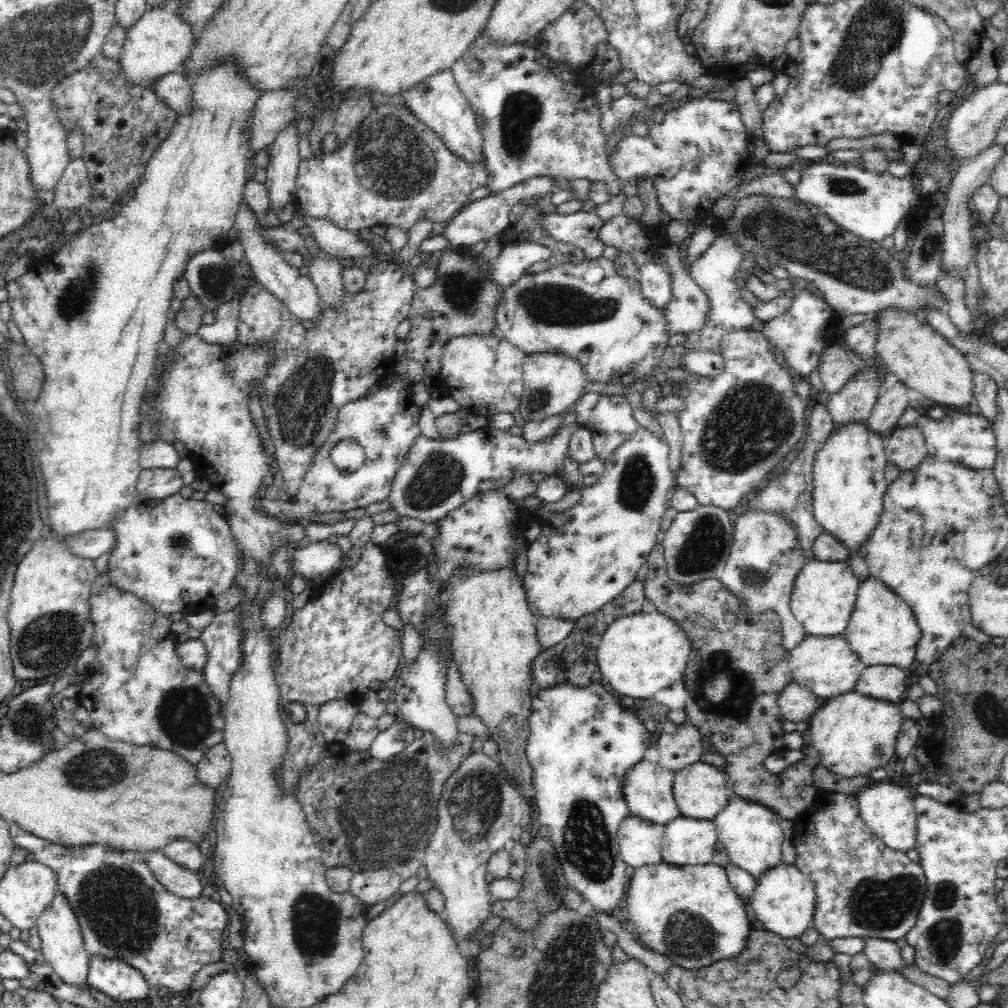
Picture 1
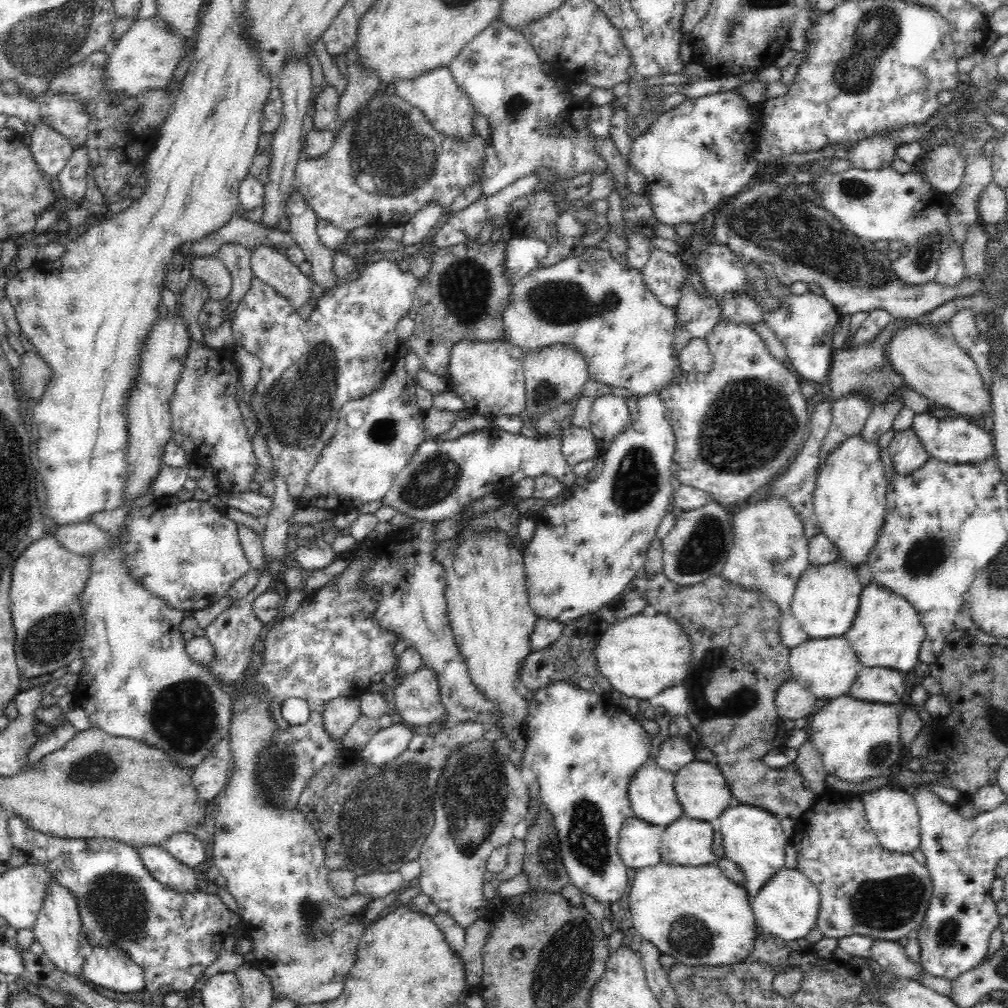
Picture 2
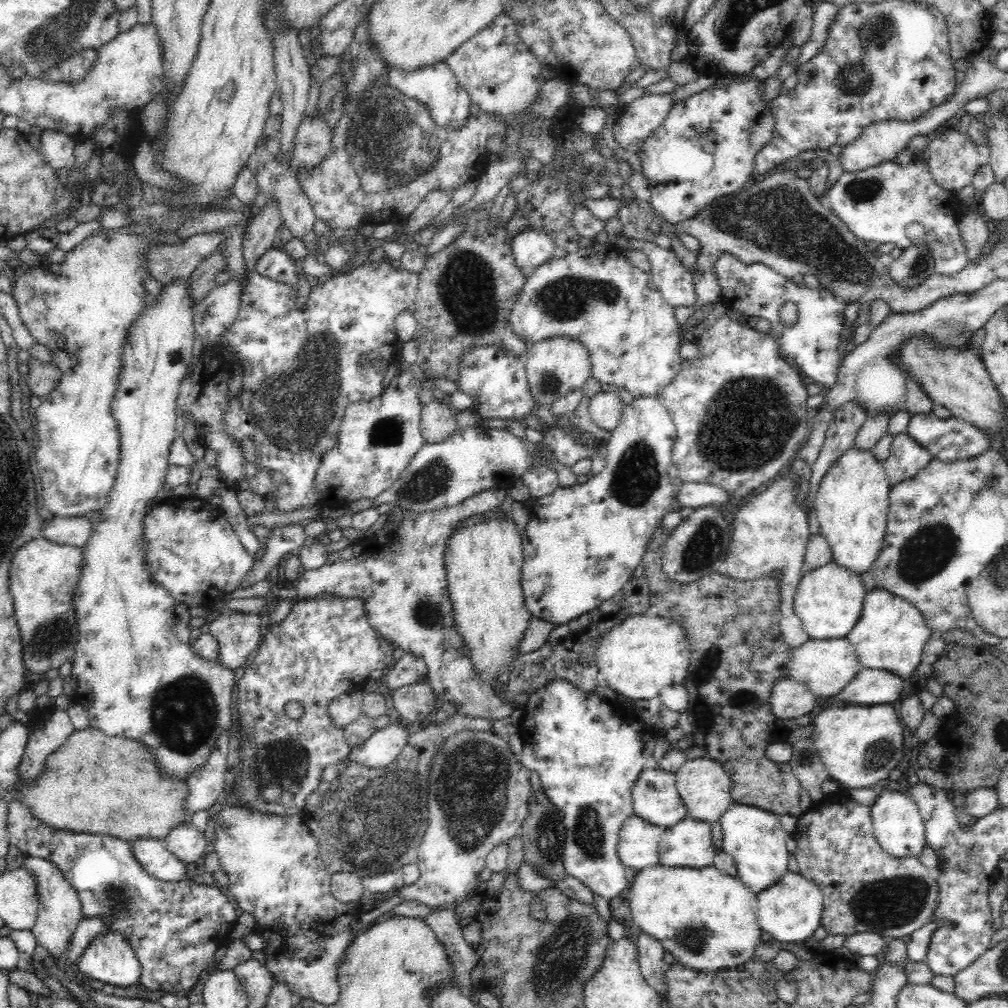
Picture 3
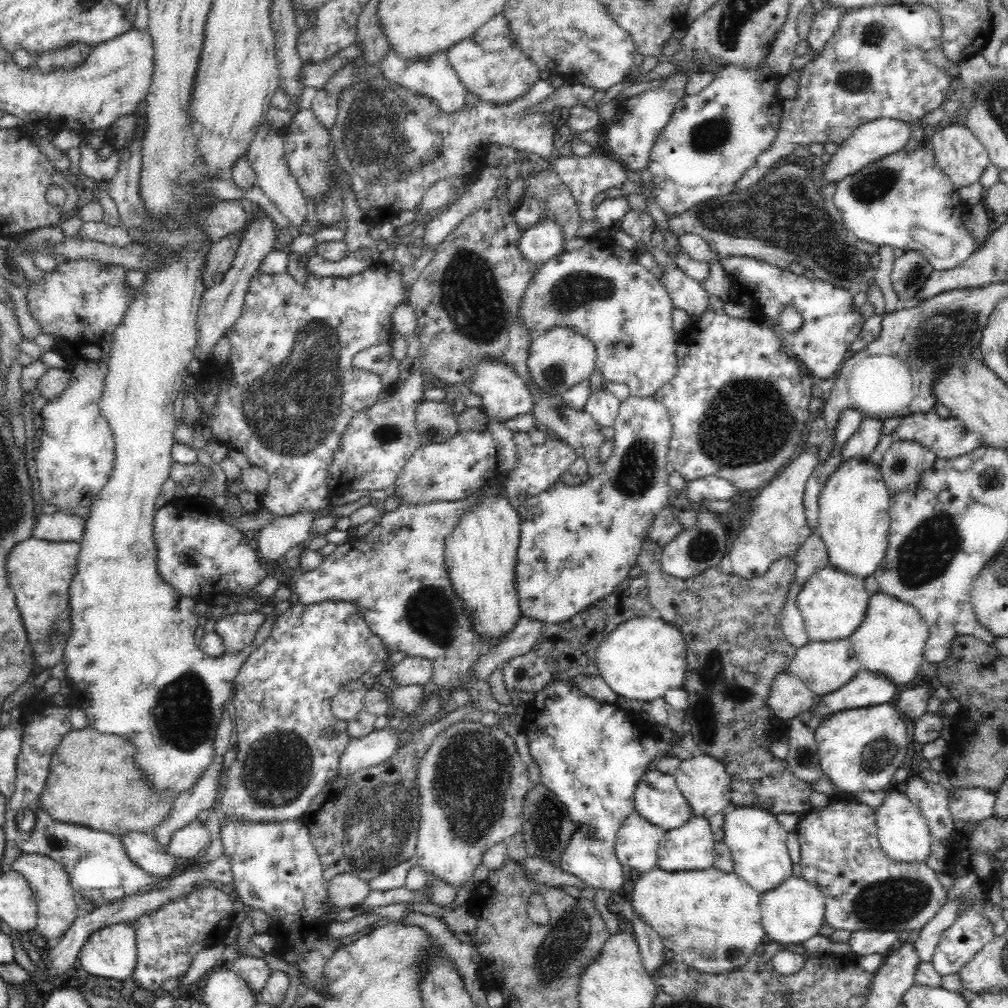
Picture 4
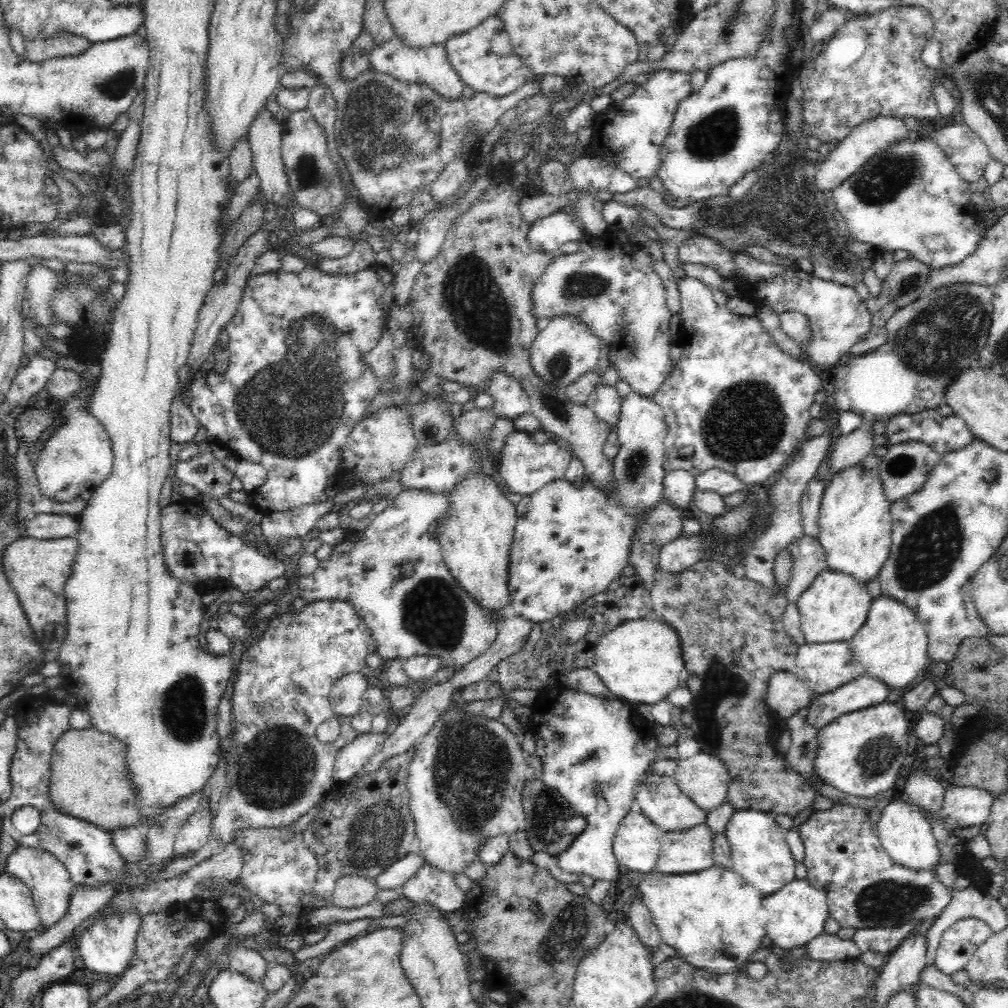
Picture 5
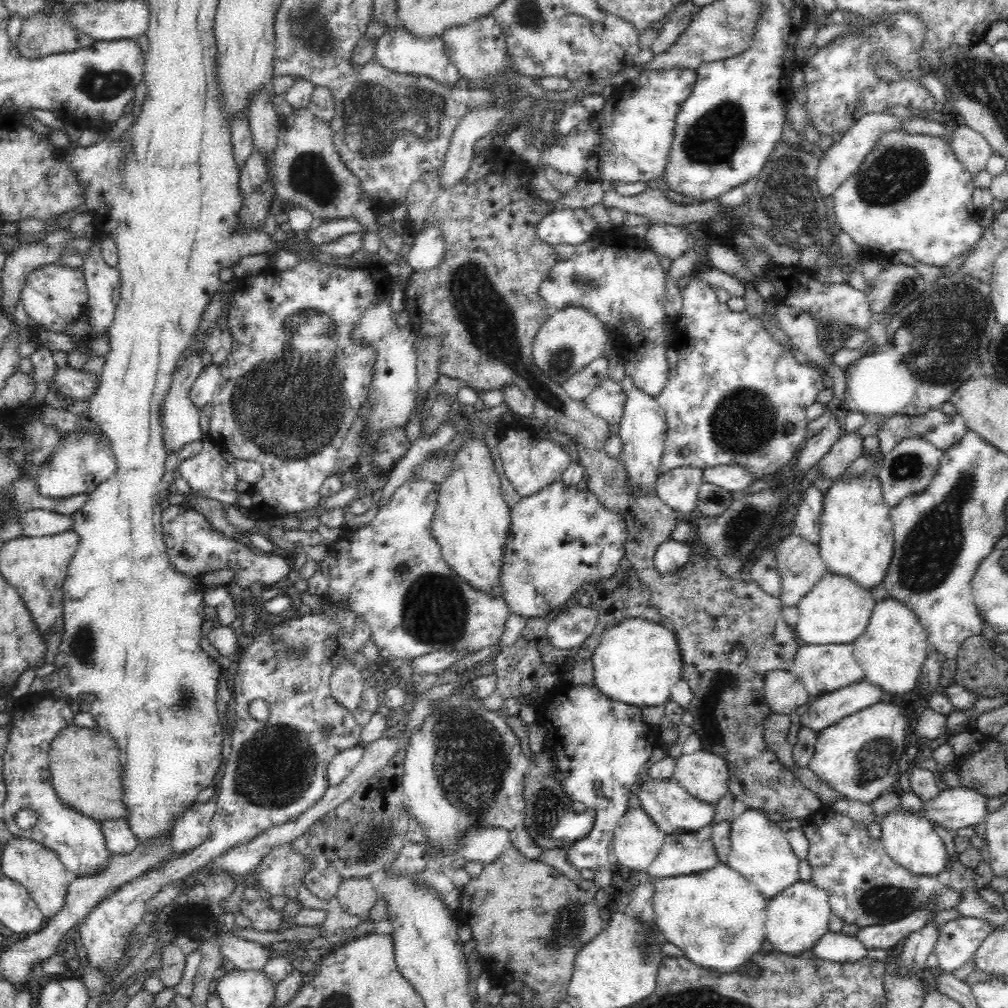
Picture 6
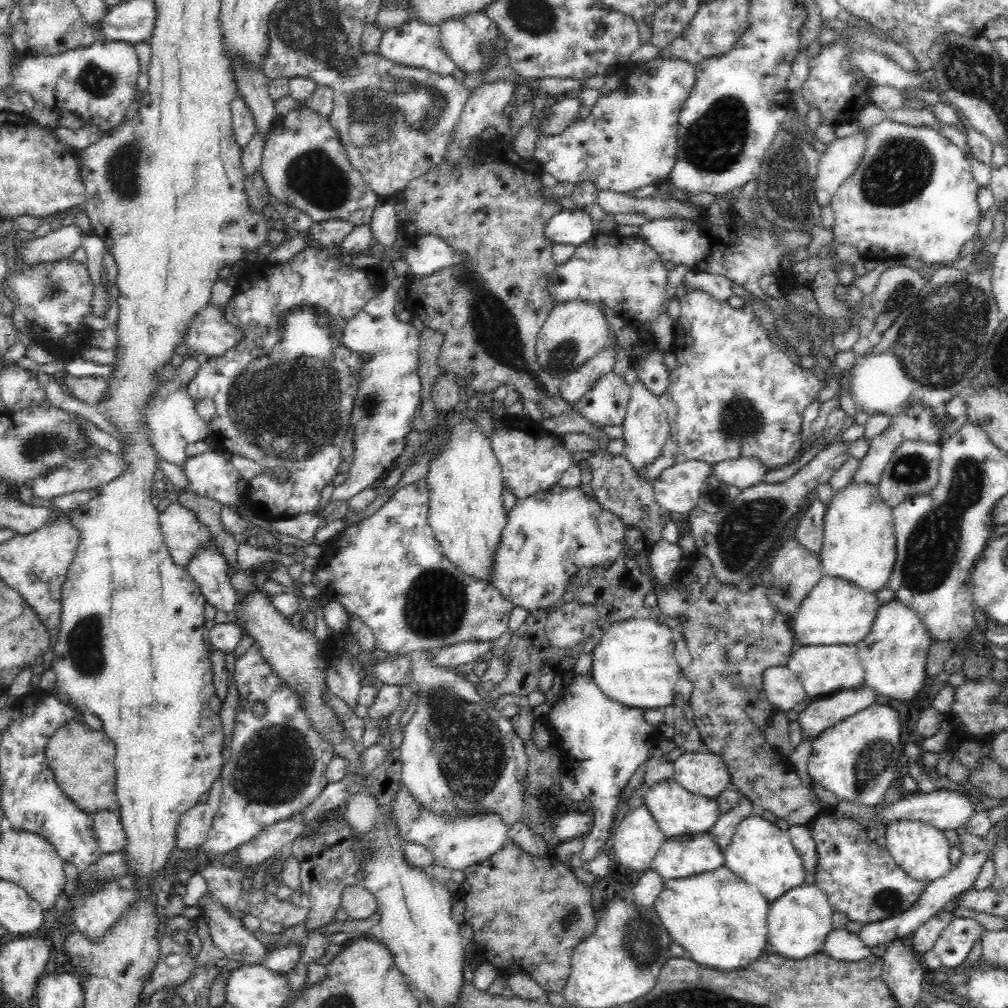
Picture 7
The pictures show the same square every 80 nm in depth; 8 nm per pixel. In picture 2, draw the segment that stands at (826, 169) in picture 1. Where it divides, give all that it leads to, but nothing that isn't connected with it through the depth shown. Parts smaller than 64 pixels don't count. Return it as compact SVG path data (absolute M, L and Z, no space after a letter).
M889 166L880 170L851 167L843 172L833 173L827 167L815 170L812 174L813 181L802 186L802 193L832 213L858 238L874 243L878 240L902 240L904 245L911 247L922 236L937 232L941 234L941 257L935 276L936 283L955 289L964 279L962 251L948 237L948 194L936 191L914 169L907 174L898 174Z

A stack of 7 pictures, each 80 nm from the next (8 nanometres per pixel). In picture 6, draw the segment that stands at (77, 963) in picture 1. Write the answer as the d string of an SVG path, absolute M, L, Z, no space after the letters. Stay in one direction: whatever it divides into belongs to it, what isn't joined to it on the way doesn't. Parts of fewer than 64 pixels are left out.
M12 836L1 856L1 871L3 876L20 882L30 893L43 918L53 919L63 909L71 877L54 851L30 839Z

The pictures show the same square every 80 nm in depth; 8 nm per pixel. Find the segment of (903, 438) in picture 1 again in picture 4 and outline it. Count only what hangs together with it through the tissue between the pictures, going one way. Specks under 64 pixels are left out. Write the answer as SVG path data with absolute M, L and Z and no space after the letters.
M894 439L879 464L888 492L896 494L904 488L914 488L922 471L928 470L936 454L914 441Z

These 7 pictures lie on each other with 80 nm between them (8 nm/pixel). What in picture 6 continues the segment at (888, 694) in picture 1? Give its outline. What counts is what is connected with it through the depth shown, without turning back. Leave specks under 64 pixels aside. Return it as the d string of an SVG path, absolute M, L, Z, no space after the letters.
M860 678L858 682L811 699L807 710L801 715L802 726L820 732L848 714L880 702L883 694L868 679Z

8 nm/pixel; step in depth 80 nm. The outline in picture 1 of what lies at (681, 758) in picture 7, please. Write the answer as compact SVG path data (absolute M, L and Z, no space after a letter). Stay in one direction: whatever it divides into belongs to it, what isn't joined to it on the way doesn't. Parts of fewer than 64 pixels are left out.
M702 761L678 770L672 782L672 790L678 814L688 818L713 820L714 816L728 805L730 798L725 772Z

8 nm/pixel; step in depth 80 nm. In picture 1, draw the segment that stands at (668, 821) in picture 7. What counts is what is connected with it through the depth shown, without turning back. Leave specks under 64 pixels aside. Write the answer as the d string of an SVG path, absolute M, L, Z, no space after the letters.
M643 759L630 766L622 782L622 795L627 803L629 814L660 825L678 817L678 808L672 790L674 776L675 772L660 766L659 761Z

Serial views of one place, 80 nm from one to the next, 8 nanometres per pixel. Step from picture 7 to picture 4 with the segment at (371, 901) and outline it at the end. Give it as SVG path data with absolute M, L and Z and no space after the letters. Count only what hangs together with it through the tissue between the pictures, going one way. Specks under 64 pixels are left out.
M350 873L336 874L328 881L328 885L331 901L344 909L358 907L371 891L365 880Z

